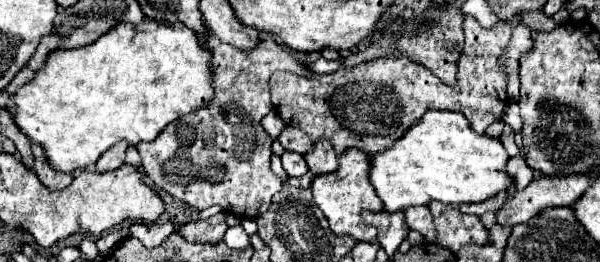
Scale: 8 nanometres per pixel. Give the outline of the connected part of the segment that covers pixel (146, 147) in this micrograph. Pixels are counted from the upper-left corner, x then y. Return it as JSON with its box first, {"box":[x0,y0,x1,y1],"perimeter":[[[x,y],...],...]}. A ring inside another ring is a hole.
{"box":[136,32,304,218],"perimeter":[[[260,32],[260,36],[262,40],[250,52],[242,52],[232,44],[212,42],[214,100],[208,108],[168,124],[156,140],[136,146],[148,178],[162,178],[162,184],[156,184],[158,188],[196,210],[220,204],[230,214],[256,218],[270,208],[272,196],[282,190],[284,182],[270,170],[272,138],[260,122],[272,110],[268,90],[272,72],[290,70],[304,74],[304,68],[268,32]]]}

